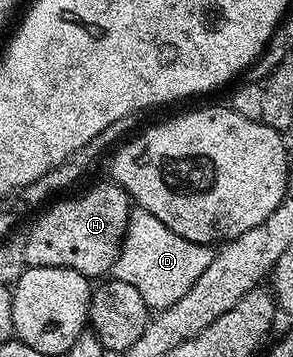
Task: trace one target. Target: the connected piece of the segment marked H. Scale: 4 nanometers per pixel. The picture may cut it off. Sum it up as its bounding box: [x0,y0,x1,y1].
[23,180,131,280]

